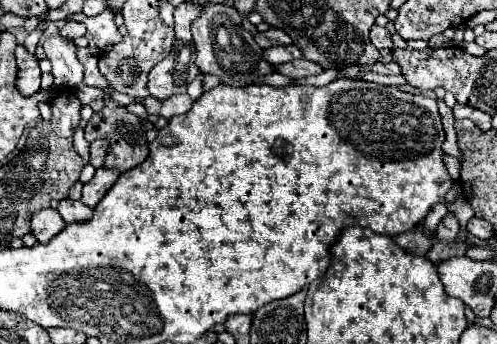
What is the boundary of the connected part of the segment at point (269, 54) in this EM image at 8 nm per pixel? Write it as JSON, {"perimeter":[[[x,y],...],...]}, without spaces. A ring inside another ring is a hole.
{"perimeter":[[[278,45],[278,47],[270,47],[264,51],[264,57],[270,65],[280,65],[292,59],[300,59],[302,53],[298,53],[296,45]]]}

